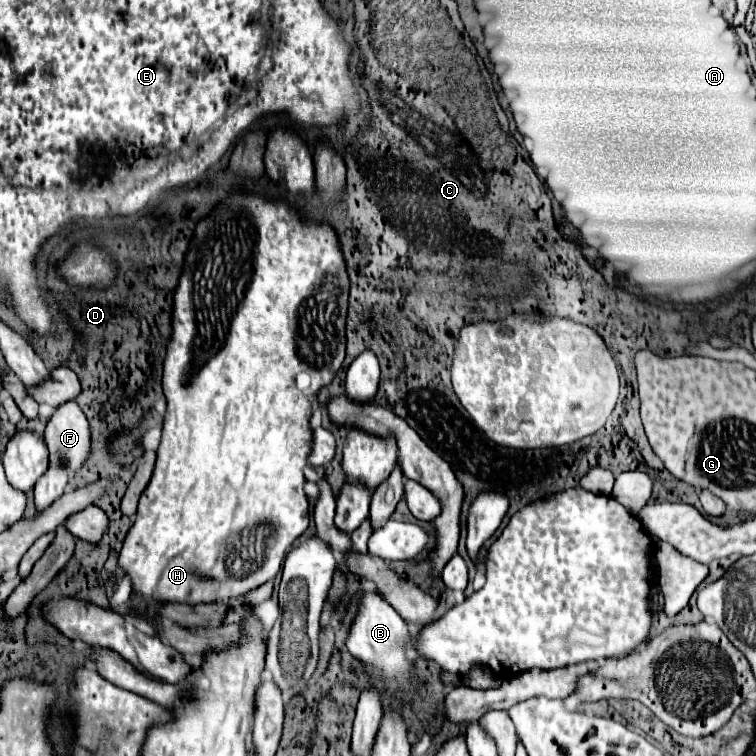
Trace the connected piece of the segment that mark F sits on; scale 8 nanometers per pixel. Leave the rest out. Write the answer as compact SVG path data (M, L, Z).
M74 400L56 408L46 424L44 438L50 450L50 464L60 462L74 476L90 452L90 426Z

